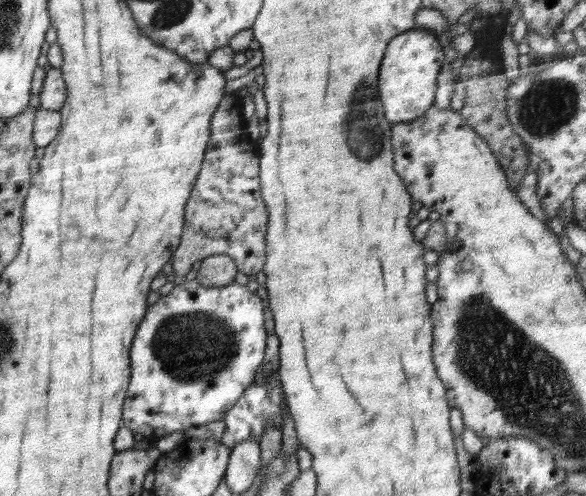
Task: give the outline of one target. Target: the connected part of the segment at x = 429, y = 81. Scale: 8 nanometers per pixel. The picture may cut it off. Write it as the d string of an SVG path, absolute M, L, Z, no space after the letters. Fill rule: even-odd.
M411 29L389 41L378 75L383 114L389 124L414 121L434 105L437 76L443 63L448 61L438 38L434 32Z

